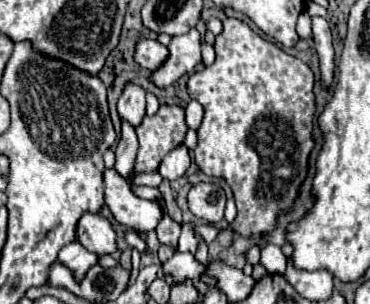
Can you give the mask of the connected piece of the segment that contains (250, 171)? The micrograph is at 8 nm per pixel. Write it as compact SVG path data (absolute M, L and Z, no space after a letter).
M235 18L223 20L223 32L215 40L215 52L215 62L193 74L187 84L189 96L205 110L203 124L197 130L199 144L195 148L195 162L205 174L223 178L231 186L237 202L237 218L229 228L243 236L259 236L273 230L281 210L293 206L299 184L307 174L307 160L313 150L311 122L315 112L315 78L307 64L285 54L273 42L261 38L245 22Z

